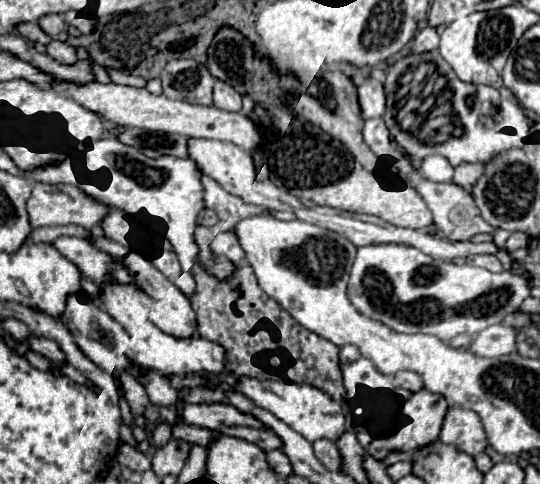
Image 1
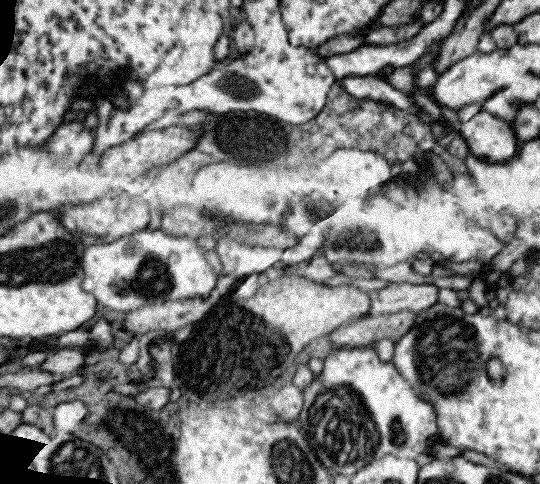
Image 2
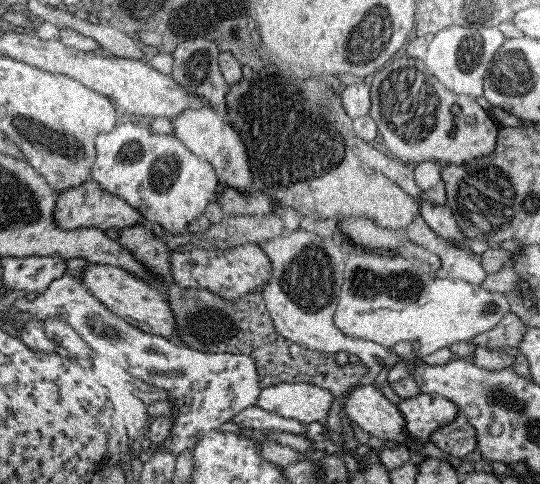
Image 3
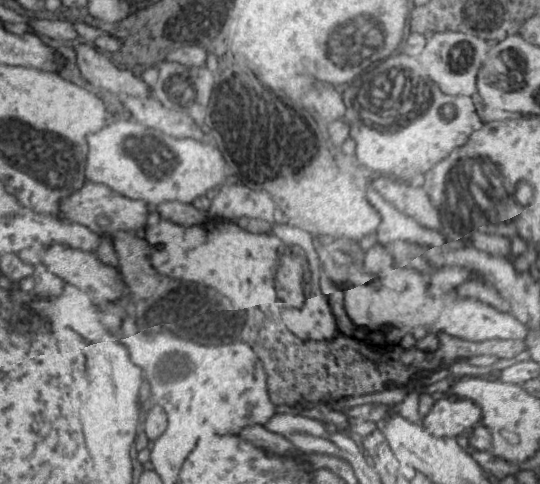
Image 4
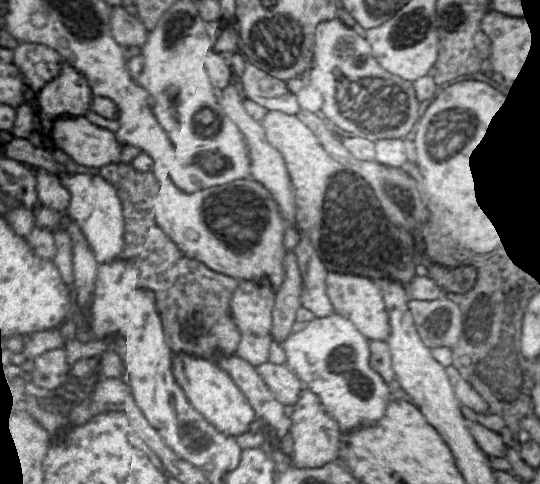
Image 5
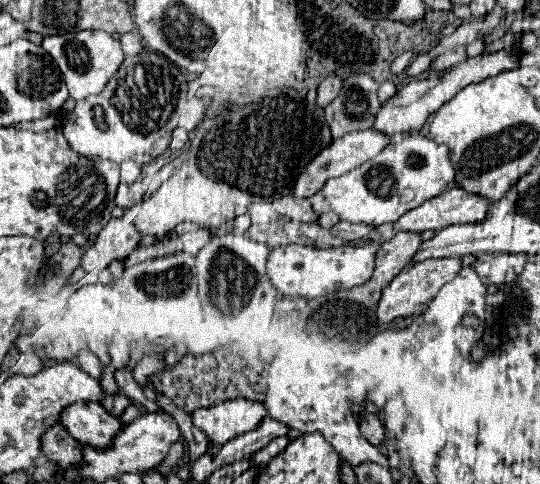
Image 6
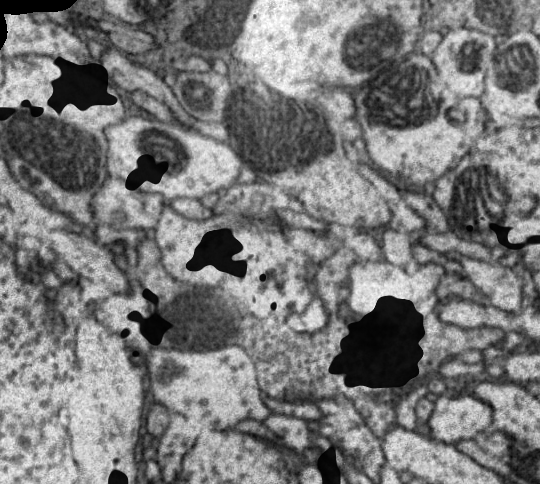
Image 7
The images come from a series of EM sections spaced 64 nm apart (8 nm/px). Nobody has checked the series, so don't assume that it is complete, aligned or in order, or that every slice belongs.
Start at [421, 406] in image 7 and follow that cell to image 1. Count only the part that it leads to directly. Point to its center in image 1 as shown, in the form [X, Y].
[409, 380]

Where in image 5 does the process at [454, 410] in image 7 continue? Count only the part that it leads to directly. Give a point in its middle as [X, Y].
[68, 96]

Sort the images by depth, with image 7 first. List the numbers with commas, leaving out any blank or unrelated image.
7, 4, 2, 6, 3, 5, 1

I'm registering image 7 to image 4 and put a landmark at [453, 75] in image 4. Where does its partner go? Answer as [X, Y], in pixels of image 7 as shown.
[465, 75]

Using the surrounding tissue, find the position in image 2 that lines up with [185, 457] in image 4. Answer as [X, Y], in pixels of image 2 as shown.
[279, 19]

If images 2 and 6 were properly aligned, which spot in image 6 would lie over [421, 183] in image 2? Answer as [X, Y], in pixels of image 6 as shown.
[135, 359]

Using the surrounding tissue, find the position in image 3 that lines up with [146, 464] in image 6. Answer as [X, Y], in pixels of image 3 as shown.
[380, 438]

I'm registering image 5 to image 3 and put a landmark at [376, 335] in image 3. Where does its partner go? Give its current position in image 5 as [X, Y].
[169, 127]

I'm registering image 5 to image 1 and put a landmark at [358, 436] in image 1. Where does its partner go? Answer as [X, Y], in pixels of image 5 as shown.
[67, 162]

